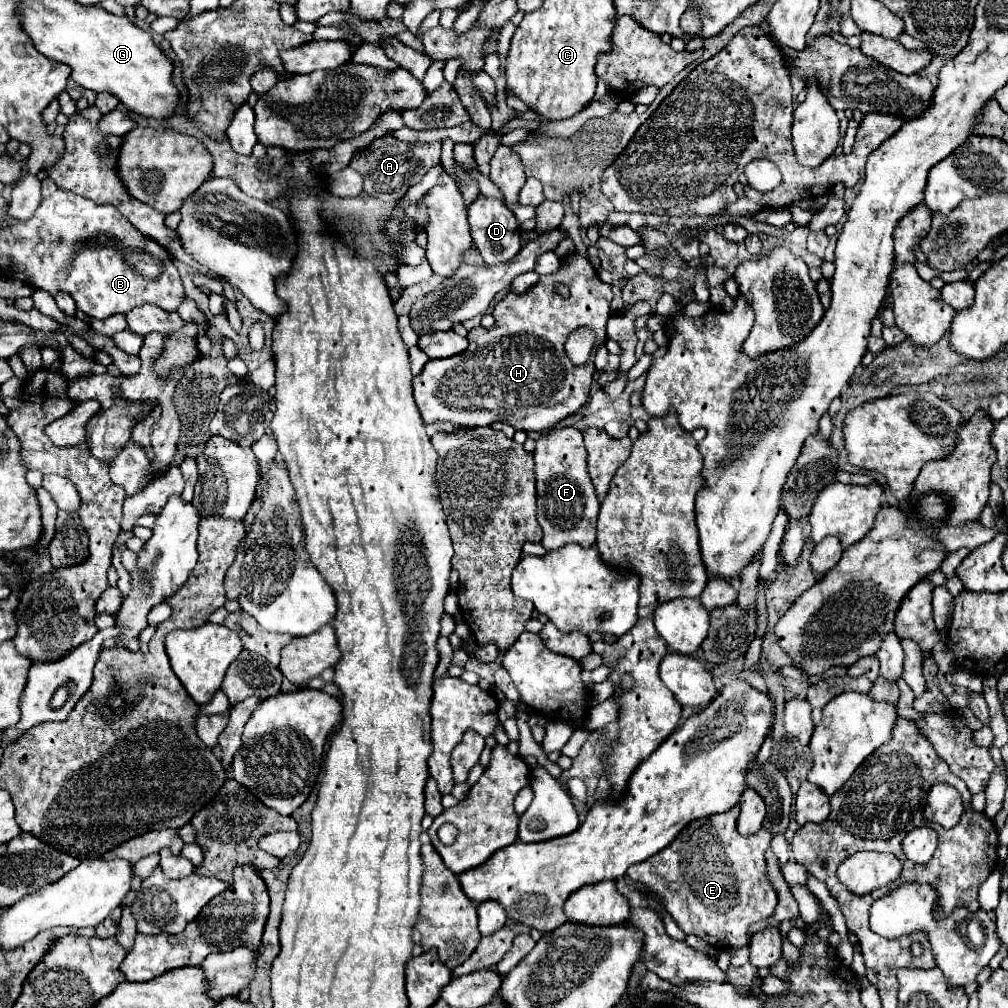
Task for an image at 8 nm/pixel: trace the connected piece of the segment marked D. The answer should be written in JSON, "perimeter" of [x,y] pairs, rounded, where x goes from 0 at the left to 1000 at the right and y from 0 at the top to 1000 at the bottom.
{"perimeter":[[[476,193],[476,197],[472,197],[472,201],[468,201],[468,205],[464,207],[464,221],[466,221],[470,245],[476,249],[476,253],[480,255],[480,261],[484,265],[506,259],[518,245],[516,223],[512,219],[510,211],[496,197],[484,197],[484,195]]]}

